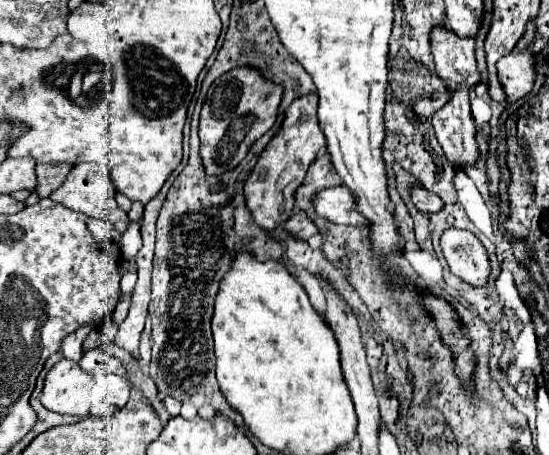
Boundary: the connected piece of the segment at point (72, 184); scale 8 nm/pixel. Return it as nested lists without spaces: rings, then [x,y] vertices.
[[[77,163],[67,179],[63,181],[63,185],[51,193],[51,199],[61,203],[63,207],[69,207],[73,211],[79,211],[79,213],[85,213],[87,217],[95,217],[95,219],[103,219],[103,221],[111,221],[117,225],[119,231],[125,231],[127,229],[127,213],[121,211],[115,203],[115,189],[113,189],[113,183],[109,181],[109,177],[101,175],[97,165],[93,163]]]

